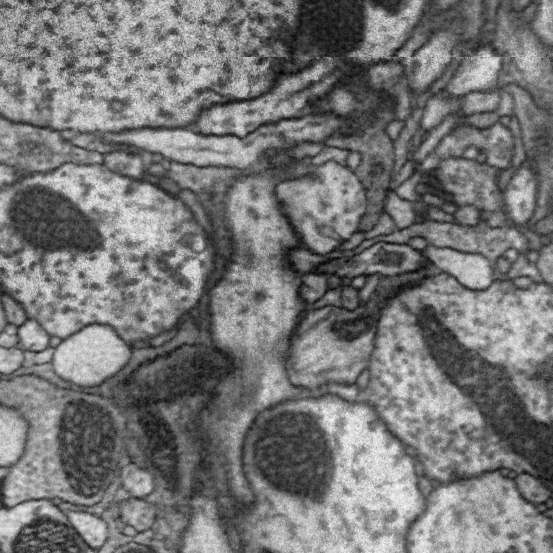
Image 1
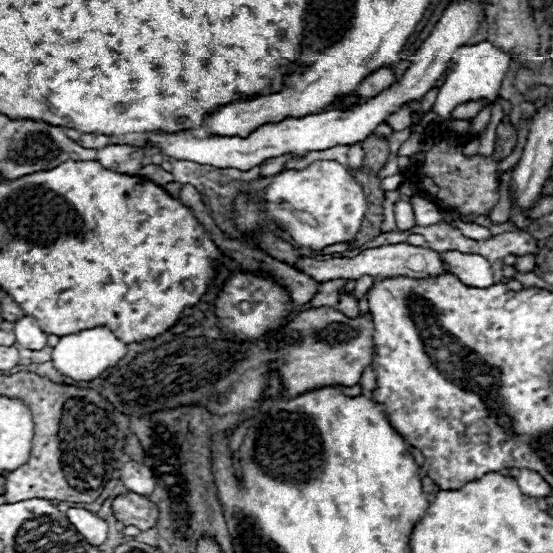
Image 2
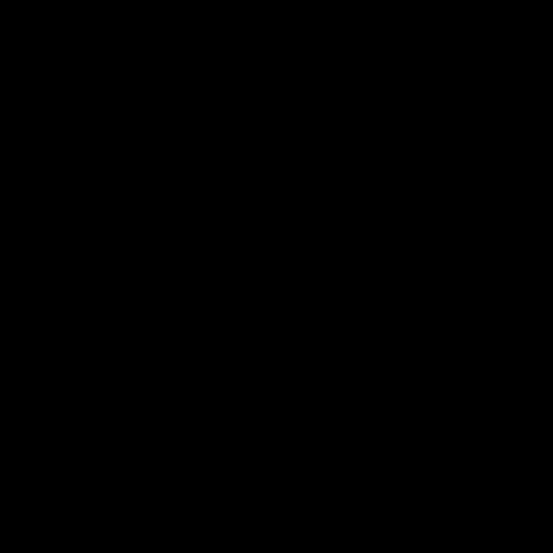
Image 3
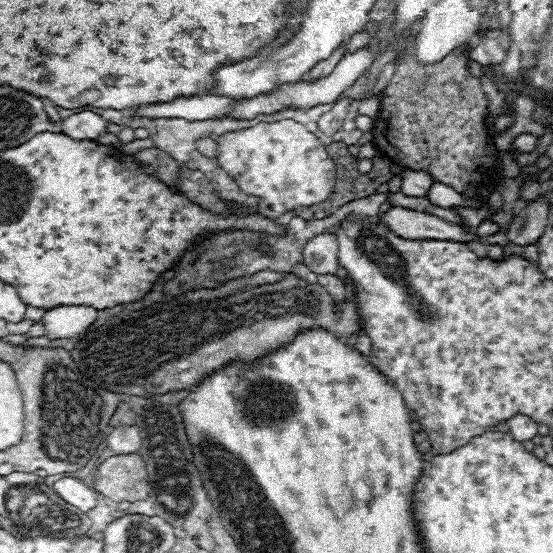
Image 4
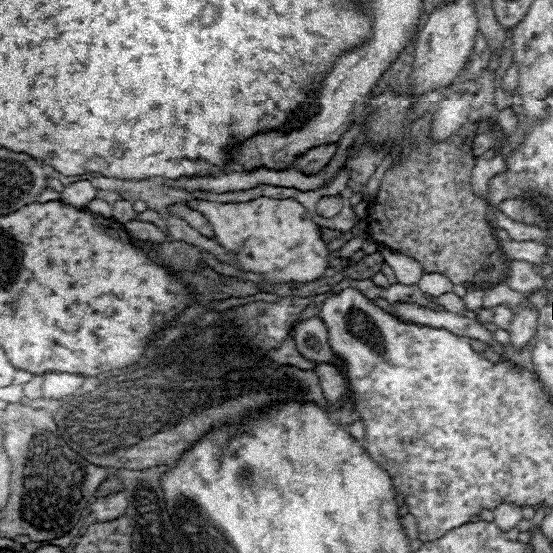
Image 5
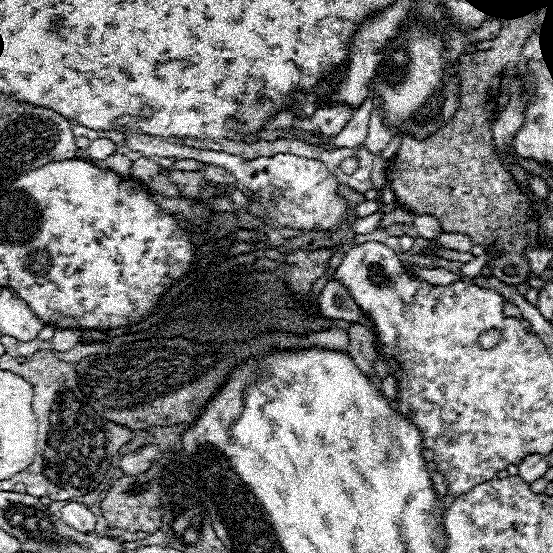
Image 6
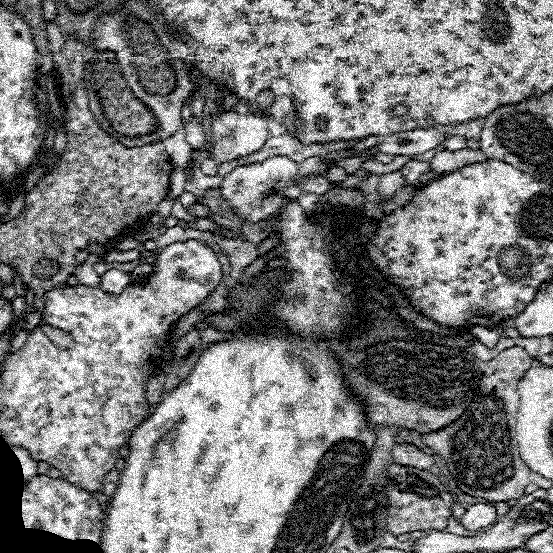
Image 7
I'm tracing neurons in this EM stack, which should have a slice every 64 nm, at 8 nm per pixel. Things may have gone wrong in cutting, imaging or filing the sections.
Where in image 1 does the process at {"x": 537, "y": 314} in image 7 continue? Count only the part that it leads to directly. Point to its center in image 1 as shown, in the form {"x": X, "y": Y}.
{"x": 34, "y": 338}

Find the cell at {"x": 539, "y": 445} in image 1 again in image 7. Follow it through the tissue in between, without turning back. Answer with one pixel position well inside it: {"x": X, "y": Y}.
{"x": 74, "y": 407}

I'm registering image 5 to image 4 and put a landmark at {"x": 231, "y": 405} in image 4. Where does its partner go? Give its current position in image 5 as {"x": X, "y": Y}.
{"x": 217, "y": 482}

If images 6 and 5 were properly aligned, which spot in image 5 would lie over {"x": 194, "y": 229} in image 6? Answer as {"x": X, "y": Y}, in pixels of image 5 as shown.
{"x": 168, "y": 272}

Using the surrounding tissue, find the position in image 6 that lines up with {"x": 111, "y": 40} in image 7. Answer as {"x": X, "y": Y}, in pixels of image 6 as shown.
{"x": 441, "y": 40}

